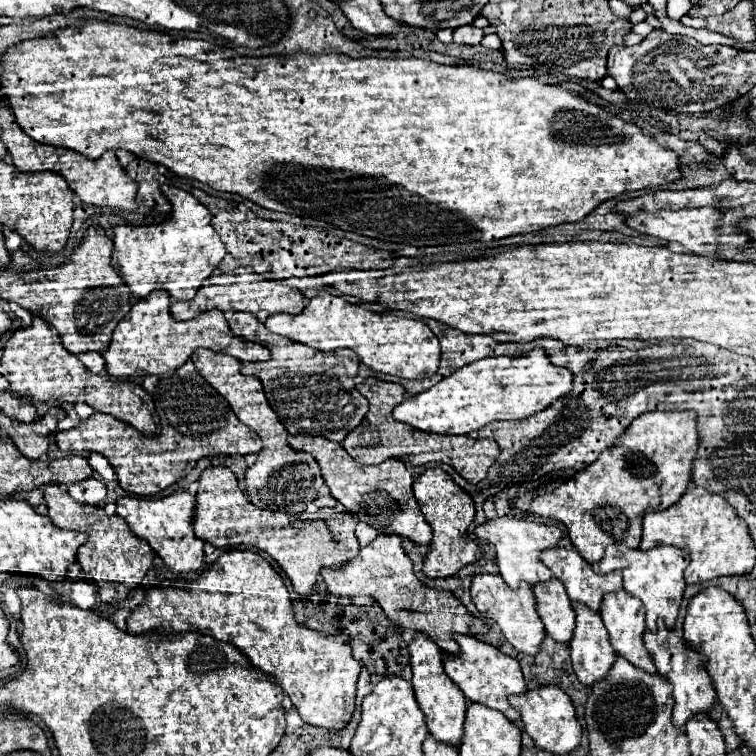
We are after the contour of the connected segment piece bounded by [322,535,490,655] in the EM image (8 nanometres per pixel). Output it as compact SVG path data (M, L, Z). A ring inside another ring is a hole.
M378 535L370 545L362 547L360 553L344 567L322 569L322 577L334 597L374 597L390 621L394 621L398 627L426 633L442 651L450 655L458 655L460 651L460 645L454 641L456 633L476 635L478 631L490 629L478 617L470 615L468 609L450 591L430 589L416 577L412 559L406 555L398 535Z

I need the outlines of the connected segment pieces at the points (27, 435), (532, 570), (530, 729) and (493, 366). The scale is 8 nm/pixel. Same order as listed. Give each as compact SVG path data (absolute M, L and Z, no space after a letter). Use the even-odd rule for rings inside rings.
M38 423L20 425L20 431L10 433L10 439L26 459L40 459L48 451L48 431Z
M498 517L498 519L486 521L484 525L476 527L474 533L476 533L476 537L486 537L488 541L494 543L500 575L512 589L518 589L518 585L522 581L526 581L530 585L536 585L536 583L548 581L552 577L550 569L546 569L546 559L548 559L550 547L559 547L558 543L562 533L556 525L528 523L528 521L512 519L512 517Z
M540 687L540 689L528 691L524 695L512 695L508 701L514 709L520 711L524 731L532 737L532 741L538 749L544 749L552 755L568 755L580 745L582 727L576 719L570 697L562 689L558 689L558 687Z
M542 347L532 349L532 353L522 355L522 357L486 357L478 359L474 363L468 363L466 367L458 369L450 377L438 381L432 385L428 391L408 397L404 403L394 407L394 419L400 423L406 423L414 429L428 431L428 433L440 433L440 435L466 435L472 431L482 429L484 425L500 419L524 419L530 415L536 415L550 407L556 399L568 395L572 391L574 375L566 367L556 367L550 363L546 351Z

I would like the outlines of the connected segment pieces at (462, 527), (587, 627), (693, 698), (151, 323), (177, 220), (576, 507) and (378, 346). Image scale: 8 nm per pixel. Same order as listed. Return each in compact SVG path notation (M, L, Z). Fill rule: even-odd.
M440 467L426 469L418 477L418 481L414 483L414 497L418 499L420 509L422 509L426 521L432 525L432 531L434 531L430 551L424 559L424 569L422 569L426 577L432 577L432 579L452 577L462 567L476 563L484 555L484 549L474 539L470 539L470 535L468 535L468 527L476 515L474 501L464 489L460 489L454 483L454 479L444 469L440 469Z
M574 603L574 611L576 629L570 641L572 667L578 681L584 687L592 687L606 677L616 661L616 655L608 643L608 633L600 619L600 613L590 611L590 607L582 603Z
M658 623L656 633L644 631L644 645L652 655L652 661L656 665L658 675L662 675L666 681L672 683L672 689L674 689L672 695L674 695L674 701L676 701L674 703L674 713L672 713L672 723L682 729L690 717L708 715L708 711L716 703L716 693L714 693L714 687L710 687L712 681L710 681L708 673L702 667L704 657L700 653L696 653L694 649L686 647L684 639L676 637L674 631L668 629L662 623Z
M162 289L152 291L148 297L138 299L136 305L128 311L128 315L118 323L112 333L110 347L102 353L106 359L108 375L116 379L132 379L132 377L148 377L148 375L164 375L168 371L180 369L196 349L212 349L218 353L232 355L240 361L268 361L270 349L260 343L248 343L232 335L228 321L222 311L206 311L188 321L172 319L168 311L168 293Z
M162 185L162 193L170 195L172 217L160 225L118 225L114 227L112 265L126 283L138 281L178 281L178 279L206 279L220 265L226 255L224 243L212 229L208 209L188 191Z
M666 411L666 413L644 413L632 421L632 425L622 433L616 445L606 449L596 463L578 471L572 479L562 483L558 489L538 495L532 501L530 511L556 519L566 525L570 541L578 553L590 563L596 565L604 557L604 549L612 543L624 543L630 549L640 545L642 535L642 517L648 511L668 509L678 503L690 485L692 461L698 451L698 431L696 431L696 413L694 411Z
M316 295L298 315L274 313L264 321L266 329L288 337L292 341L304 343L320 351L334 351L338 347L350 347L358 353L360 361L388 375L398 375L404 379L424 379L438 371L440 363L440 343L428 325L416 319L400 317L394 313L376 313L364 309L362 305L346 303L338 295Z

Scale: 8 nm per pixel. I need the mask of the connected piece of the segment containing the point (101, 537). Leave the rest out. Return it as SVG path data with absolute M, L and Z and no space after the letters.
M46 485L44 499L48 505L48 517L56 527L84 531L88 535L88 543L84 543L78 549L78 563L85 574L82 580L98 586L99 598L102 602L119 604L132 590L140 586L142 577L152 567L156 553L144 539L132 535L128 523L122 517L118 515L108 517L104 509L96 505L80 505L78 501L70 499L68 491L62 491L58 485Z

